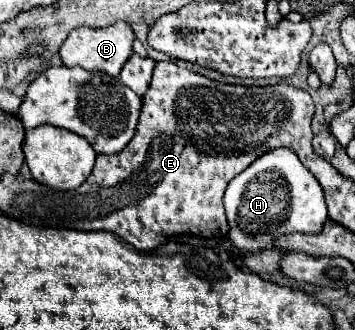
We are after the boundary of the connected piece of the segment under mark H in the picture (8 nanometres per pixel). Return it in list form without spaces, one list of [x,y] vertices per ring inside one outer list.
[[[275,149],[259,157],[255,165],[247,167],[237,177],[233,177],[225,189],[223,205],[225,205],[225,215],[229,223],[229,239],[239,251],[245,251],[245,253],[275,249],[275,241],[287,233],[305,233],[305,235],[321,233],[327,221],[327,205],[323,201],[323,191],[319,181],[303,167],[303,163],[289,149]]]

